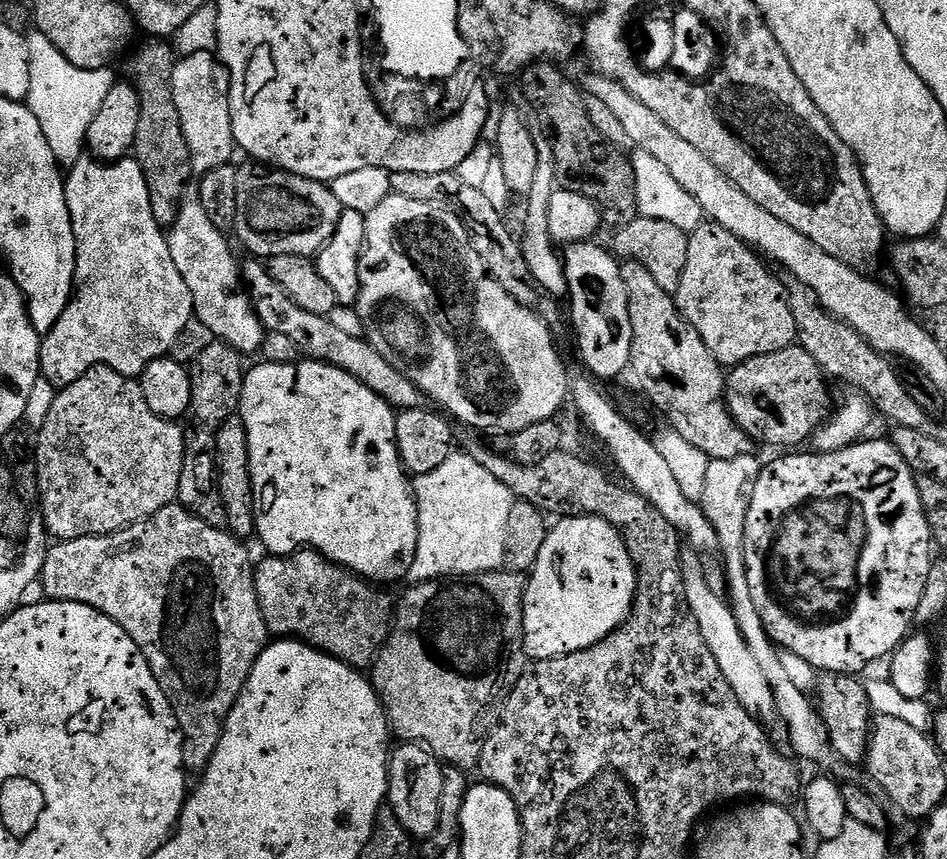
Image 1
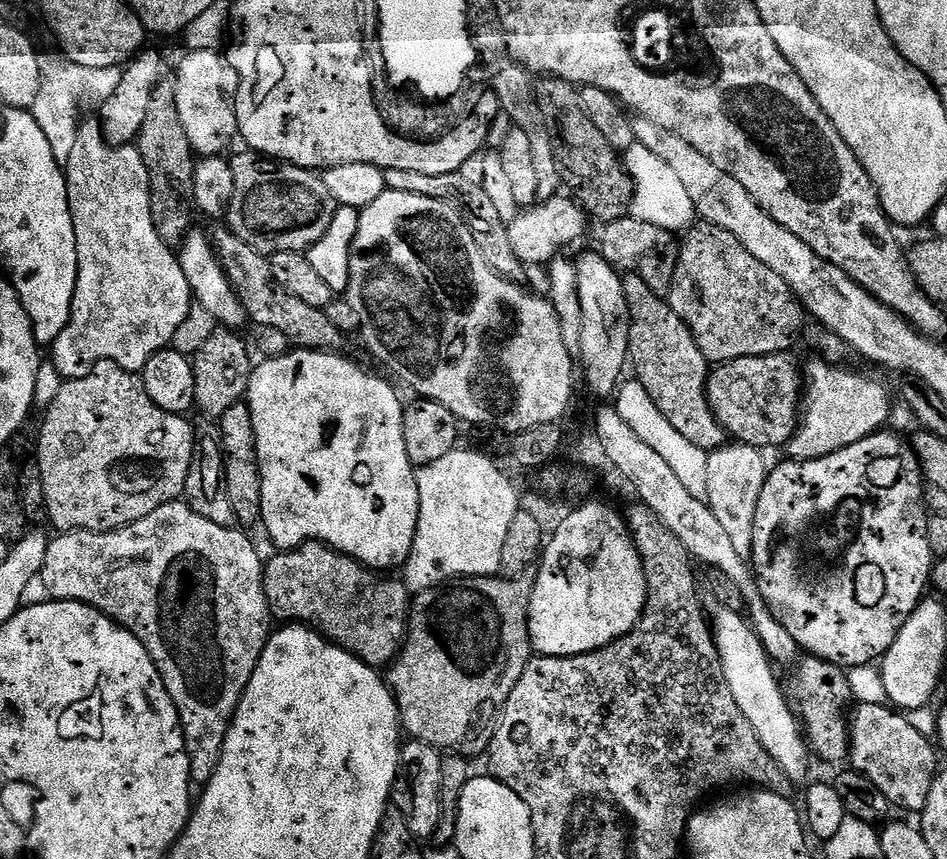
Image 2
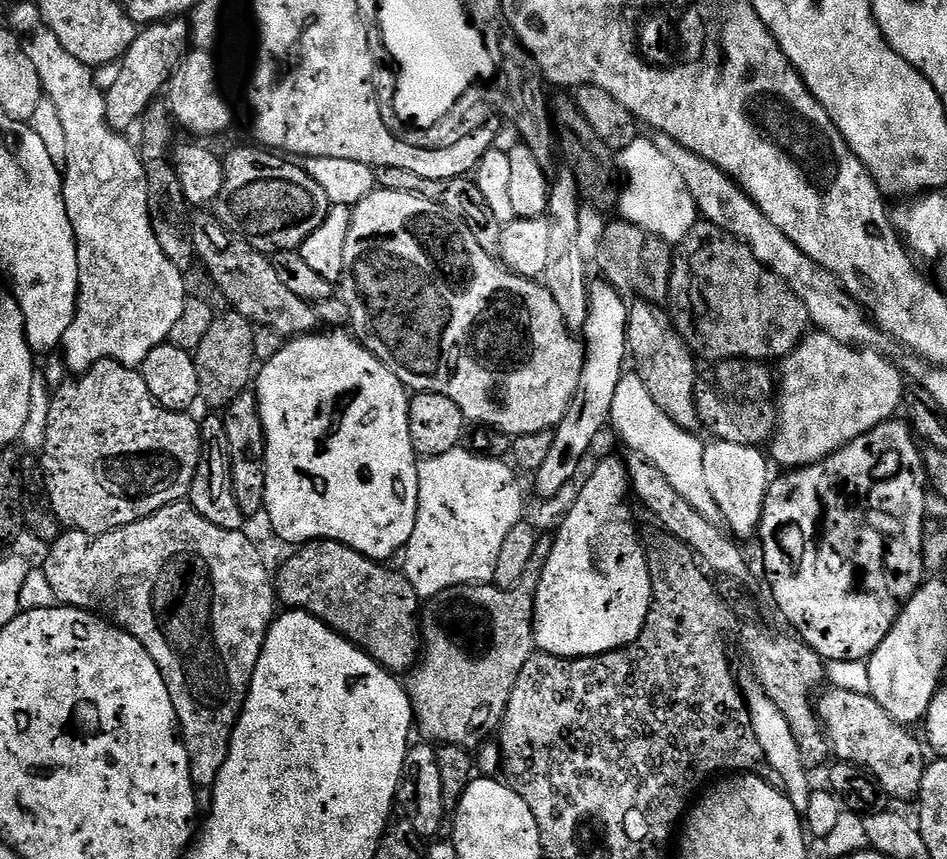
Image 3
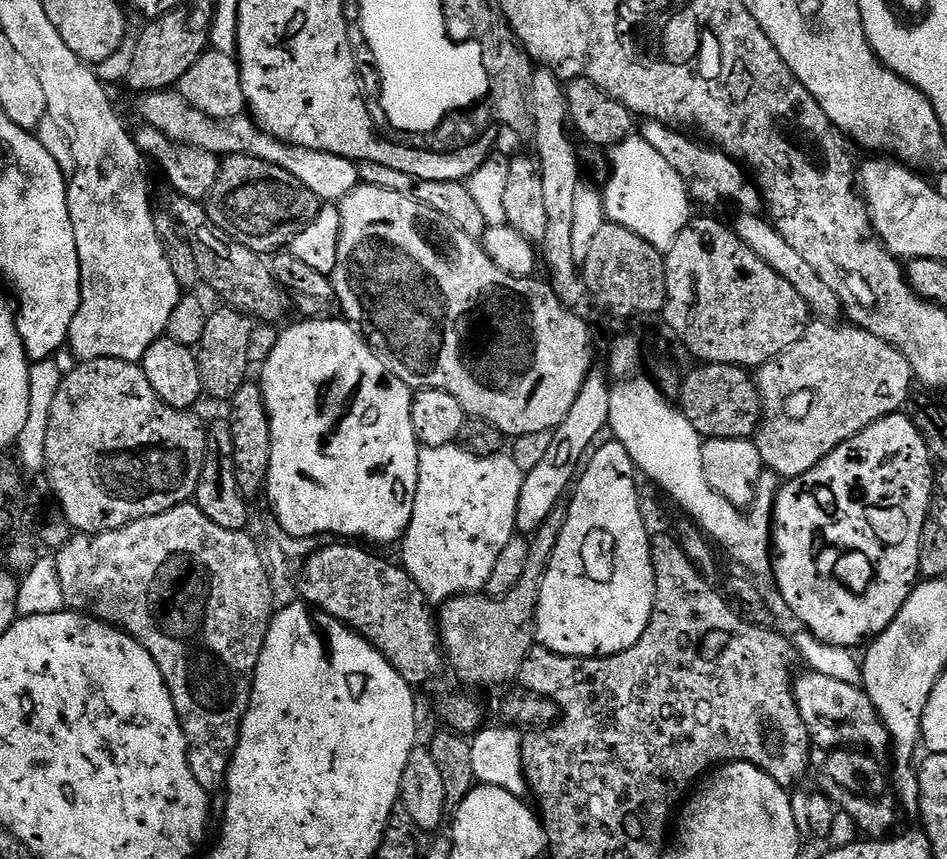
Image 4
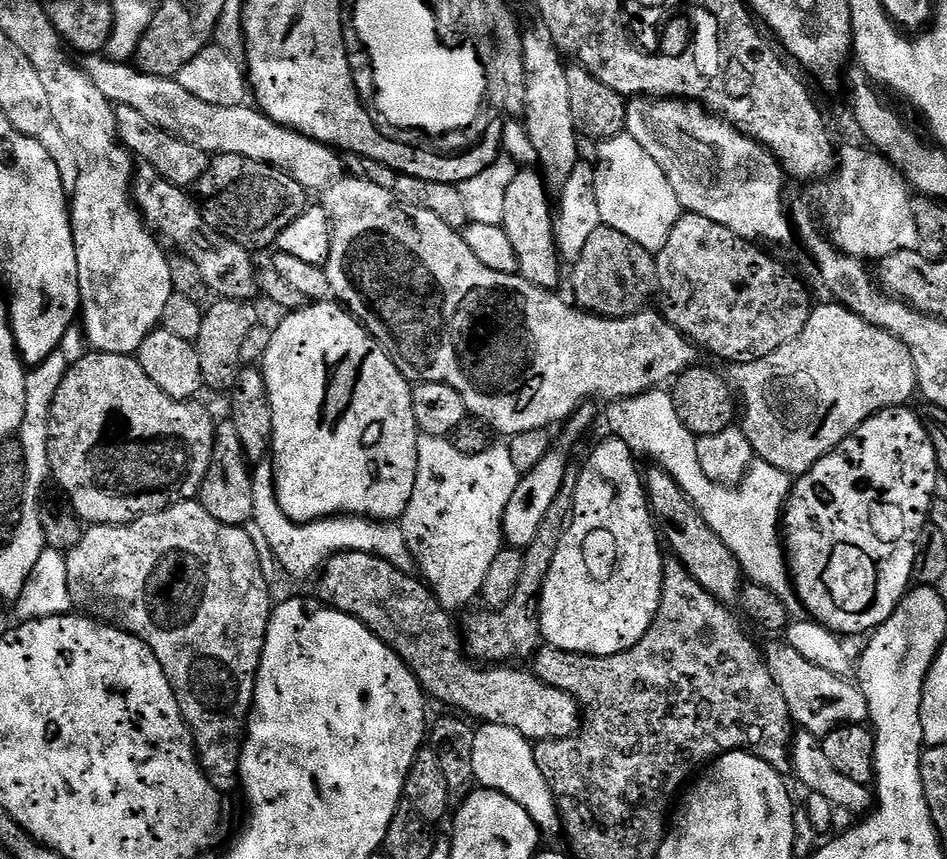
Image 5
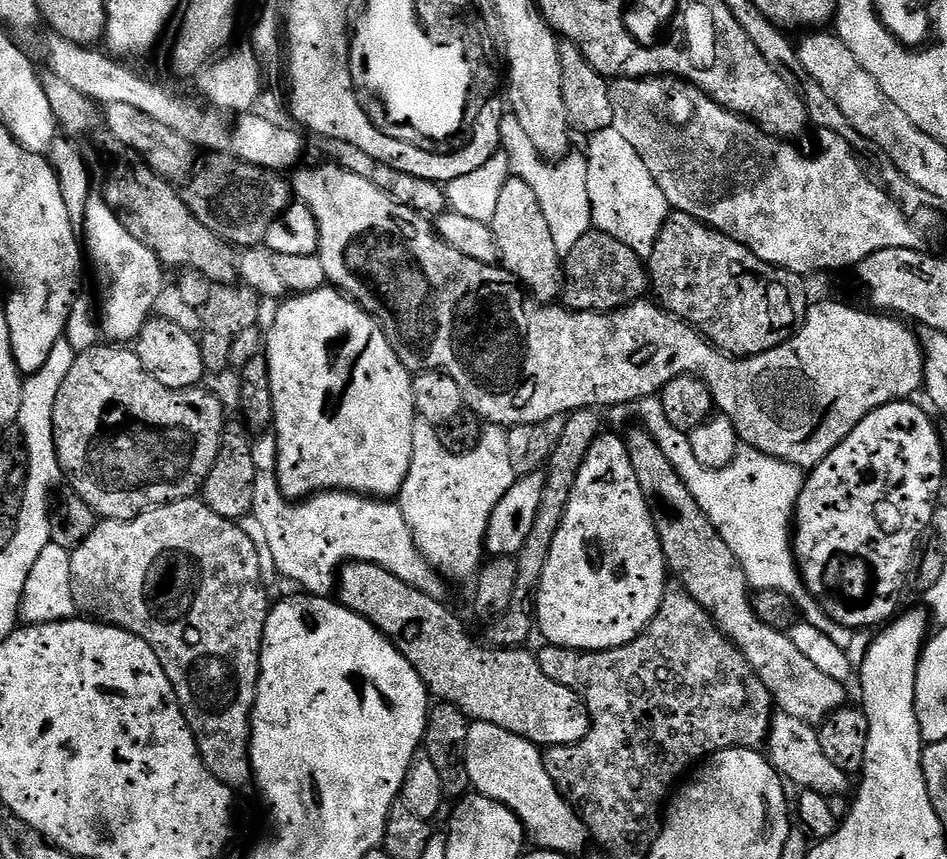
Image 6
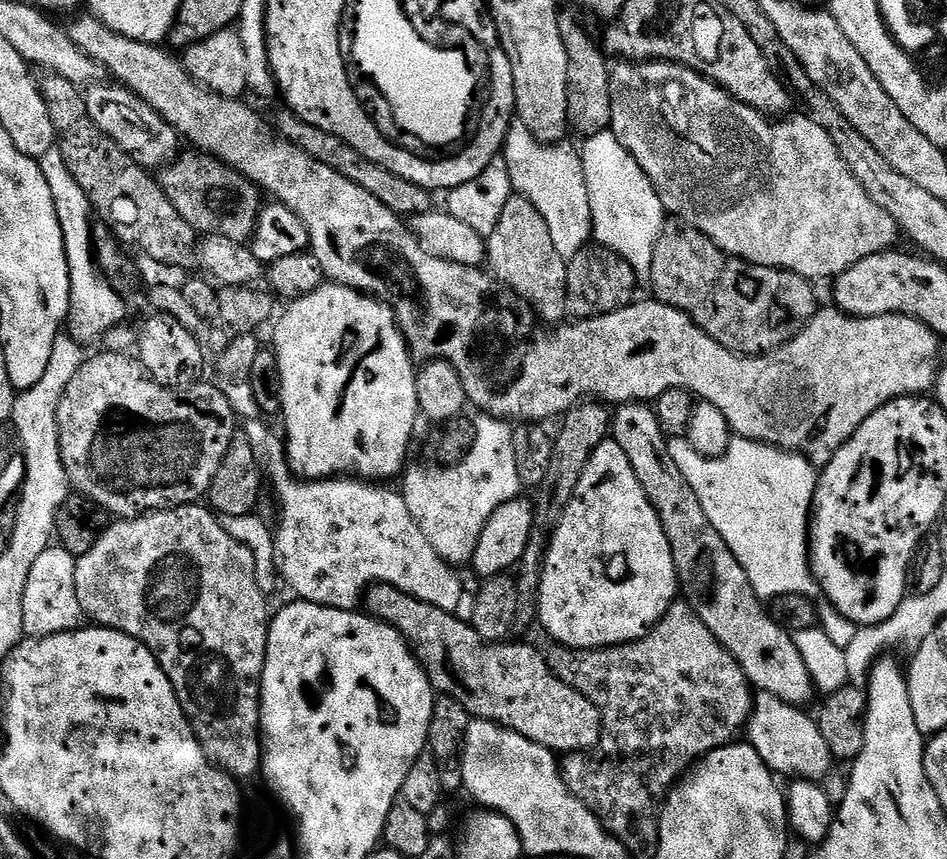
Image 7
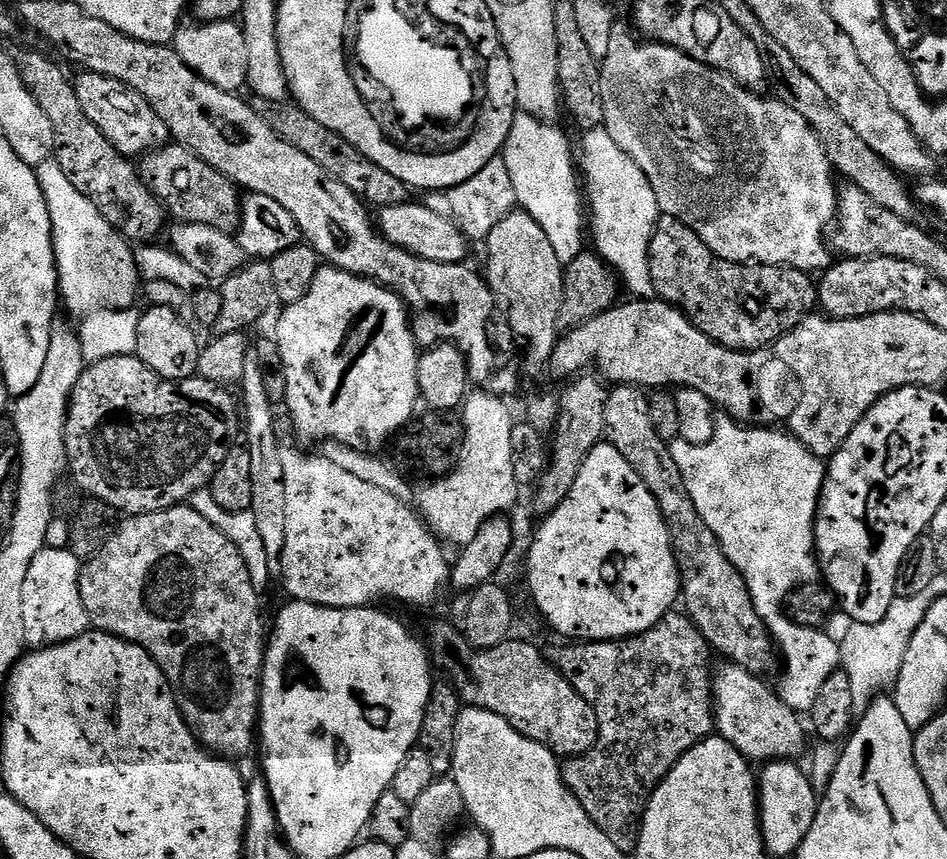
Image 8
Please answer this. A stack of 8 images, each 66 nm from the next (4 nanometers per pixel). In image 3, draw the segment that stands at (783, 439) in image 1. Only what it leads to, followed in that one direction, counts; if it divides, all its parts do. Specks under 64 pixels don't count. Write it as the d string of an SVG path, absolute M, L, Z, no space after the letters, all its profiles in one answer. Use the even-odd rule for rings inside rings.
M718 360L707 365L708 368L696 378L696 409L701 425L709 428L715 439L738 442L738 446L760 448L771 441L778 423L778 384L767 363L759 360Z

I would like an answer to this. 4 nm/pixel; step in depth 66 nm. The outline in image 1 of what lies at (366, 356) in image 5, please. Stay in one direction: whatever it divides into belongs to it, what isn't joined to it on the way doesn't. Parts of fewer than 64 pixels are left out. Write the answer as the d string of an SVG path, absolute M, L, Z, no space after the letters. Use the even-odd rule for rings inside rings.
M301 359L294 364L265 364L257 362L256 365L249 367L244 374L244 385L242 386L242 398L240 399L239 416L242 422L246 422L246 438L250 442L250 474L254 482L254 498L256 499L256 531L255 535L262 541L265 549L273 556L289 556L291 552L301 550L315 550L323 554L328 560L333 560L335 564L342 565L343 568L349 568L351 572L356 572L359 576L364 577L369 582L375 582L380 586L389 586L395 580L404 580L407 577L410 566L414 566L414 554L418 550L418 510L416 509L416 493L413 485L410 483L409 473L405 472L404 464L400 460L398 454L398 446L396 445L396 412L392 405L381 398L378 394L374 394L374 390L370 390L362 382L358 382L358 378L354 378L350 374L346 374L346 370L338 370L332 364L324 364L320 360Z

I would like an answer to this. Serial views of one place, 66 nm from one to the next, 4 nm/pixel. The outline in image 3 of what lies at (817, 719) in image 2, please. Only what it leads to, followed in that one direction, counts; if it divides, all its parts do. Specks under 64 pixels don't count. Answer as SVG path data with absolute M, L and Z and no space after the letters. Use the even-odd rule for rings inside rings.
M752 624L743 627L746 629L742 632L742 648L752 659L757 684L778 706L778 710L782 711L783 717L794 731L795 742L798 744L804 768L809 772L814 772L822 764L827 765L832 756L831 744L816 719L815 707L812 705L812 695L827 679L826 662L799 637L791 635L788 637L784 634L773 635L756 626Z

